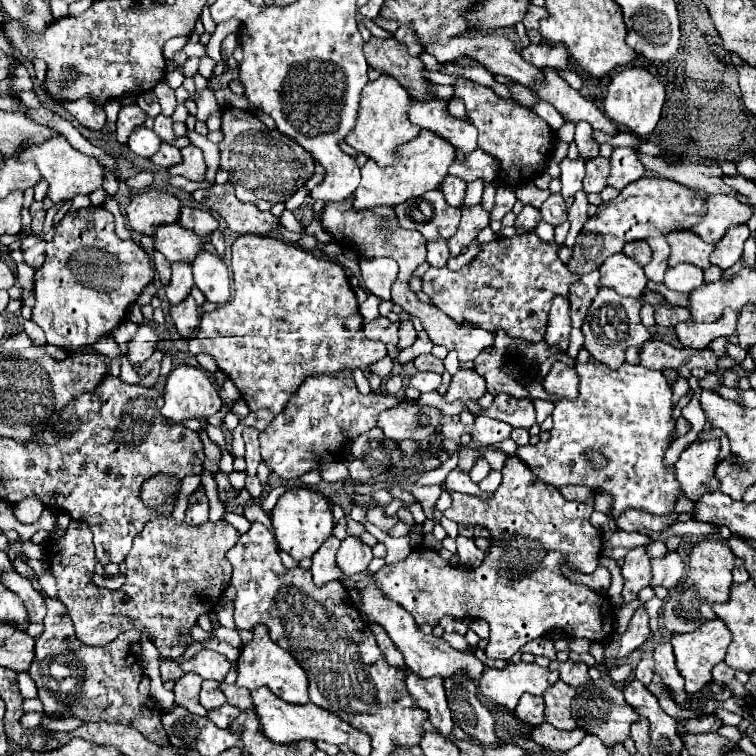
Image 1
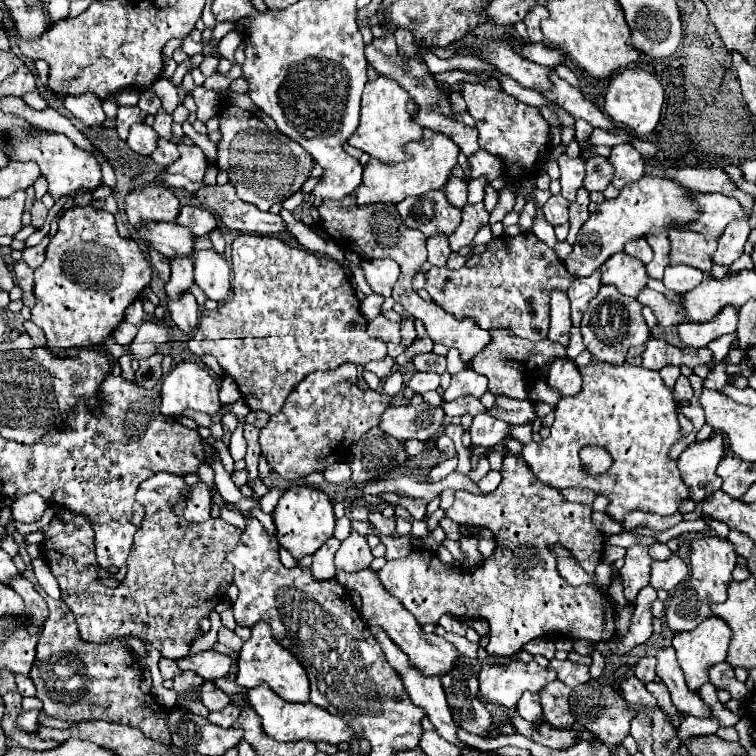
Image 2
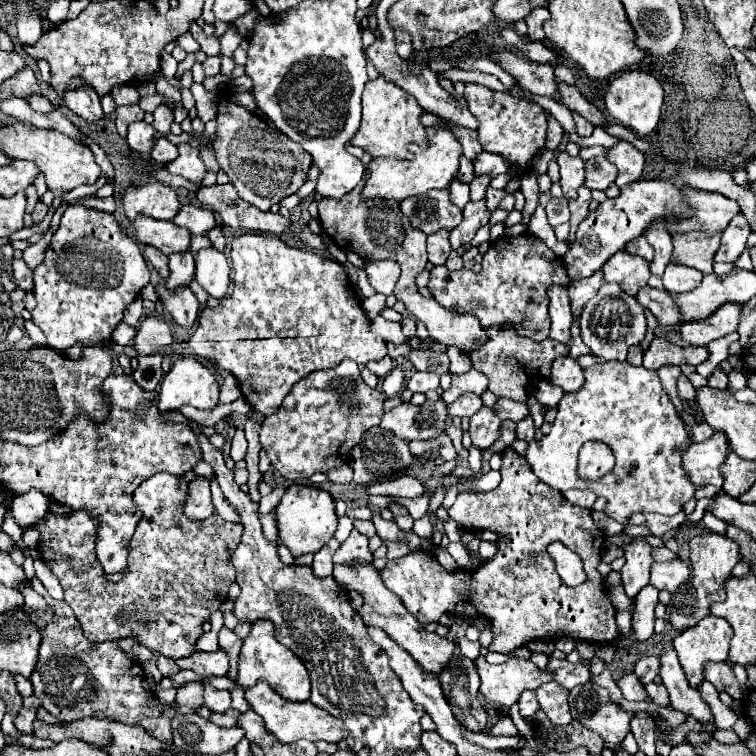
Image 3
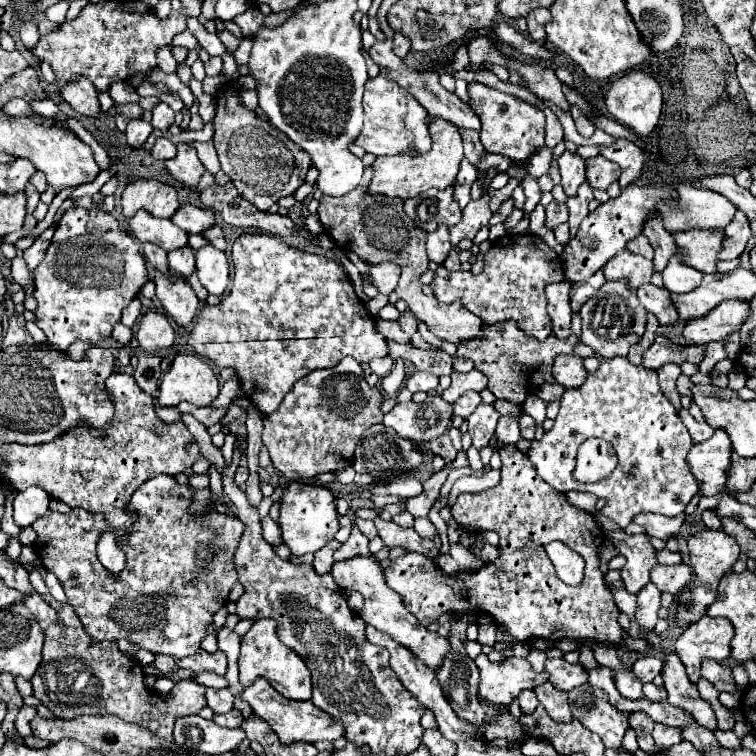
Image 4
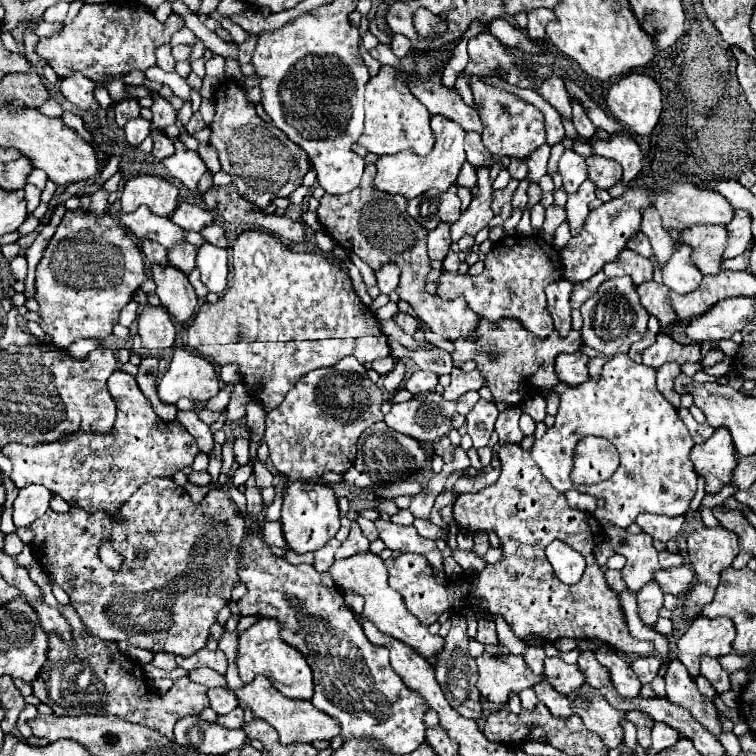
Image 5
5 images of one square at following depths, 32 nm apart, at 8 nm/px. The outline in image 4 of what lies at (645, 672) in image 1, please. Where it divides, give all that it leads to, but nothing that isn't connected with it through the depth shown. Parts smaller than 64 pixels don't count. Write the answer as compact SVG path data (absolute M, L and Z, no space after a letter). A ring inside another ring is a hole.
M644 656L640 660L634 662L632 672L638 676L638 680L642 680L642 684L652 682L654 676L658 676L662 670L662 660L656 656Z

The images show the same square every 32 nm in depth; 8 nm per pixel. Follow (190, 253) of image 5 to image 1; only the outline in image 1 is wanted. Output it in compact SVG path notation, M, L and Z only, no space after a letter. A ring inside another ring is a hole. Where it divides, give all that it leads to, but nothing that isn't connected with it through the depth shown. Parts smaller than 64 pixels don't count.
M172 264L172 280L166 288L166 298L170 304L180 304L180 300L184 300L190 290L194 286L194 280L192 280L192 268L188 264Z

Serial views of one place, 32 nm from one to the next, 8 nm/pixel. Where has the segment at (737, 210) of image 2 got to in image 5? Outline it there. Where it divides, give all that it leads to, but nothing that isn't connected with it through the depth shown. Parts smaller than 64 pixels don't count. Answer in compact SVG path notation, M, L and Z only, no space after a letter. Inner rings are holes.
M674 182L654 202L656 210L662 216L662 224L666 230L686 230L692 228L692 224L720 224L726 226L732 216L734 208L732 204L718 192L708 188L698 188L694 182Z

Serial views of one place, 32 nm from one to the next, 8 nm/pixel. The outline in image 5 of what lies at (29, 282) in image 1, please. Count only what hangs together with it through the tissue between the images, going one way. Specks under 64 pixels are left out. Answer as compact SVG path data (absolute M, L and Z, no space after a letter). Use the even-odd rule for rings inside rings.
M16 256L10 262L10 272L18 282L26 282L26 274L28 274L28 266L26 266L26 258L24 256Z

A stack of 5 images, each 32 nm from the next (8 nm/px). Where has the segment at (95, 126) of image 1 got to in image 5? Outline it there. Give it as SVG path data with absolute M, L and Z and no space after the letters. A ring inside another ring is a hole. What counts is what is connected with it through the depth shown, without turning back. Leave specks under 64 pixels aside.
M72 72L72 76L60 82L60 92L66 100L70 100L78 110L94 112L98 102L94 98L94 82L80 76L80 72Z

